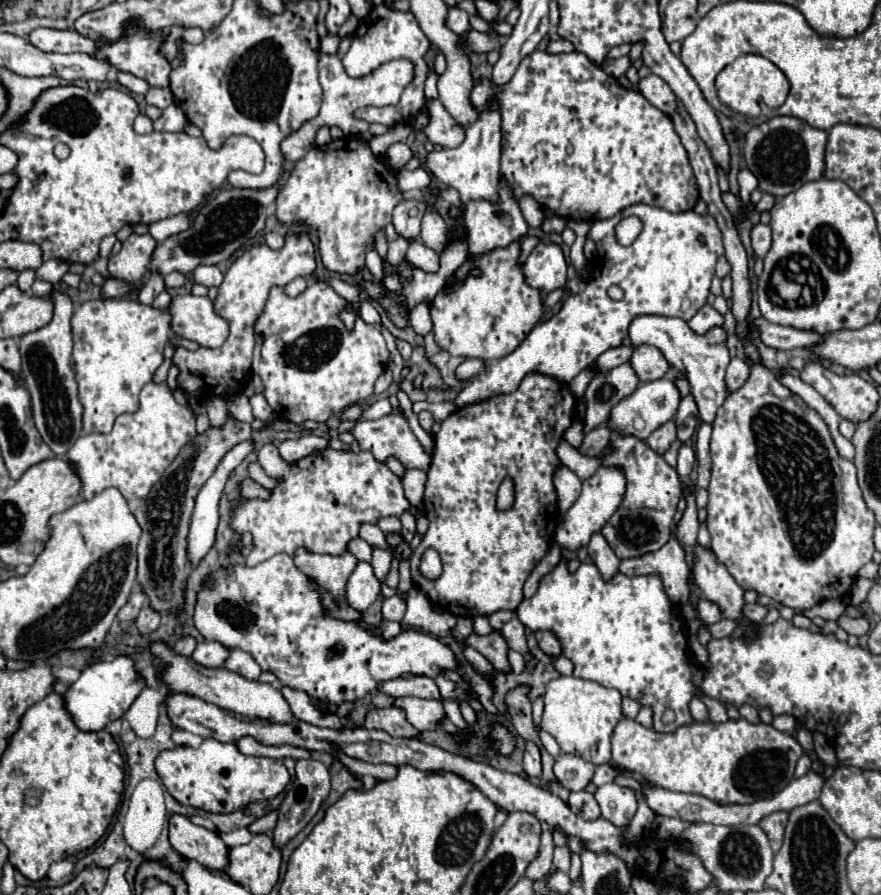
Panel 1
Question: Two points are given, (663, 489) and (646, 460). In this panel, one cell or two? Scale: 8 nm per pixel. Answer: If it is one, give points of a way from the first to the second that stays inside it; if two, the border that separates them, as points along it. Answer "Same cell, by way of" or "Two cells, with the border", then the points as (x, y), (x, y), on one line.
Same cell, by way of (646, 491)

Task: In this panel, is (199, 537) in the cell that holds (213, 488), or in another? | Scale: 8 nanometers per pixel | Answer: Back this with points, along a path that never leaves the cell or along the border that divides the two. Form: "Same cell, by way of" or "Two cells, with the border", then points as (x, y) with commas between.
Same cell, by way of (202, 534)

